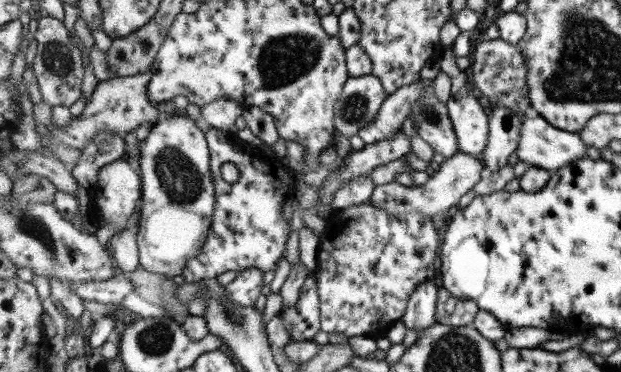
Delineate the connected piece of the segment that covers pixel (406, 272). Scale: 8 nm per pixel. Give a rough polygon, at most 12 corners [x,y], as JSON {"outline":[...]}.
{"outline":[[338,207],[321,330],[387,336],[438,275],[432,216]]}

